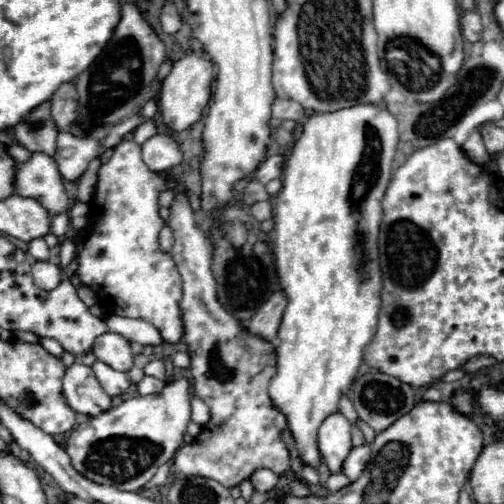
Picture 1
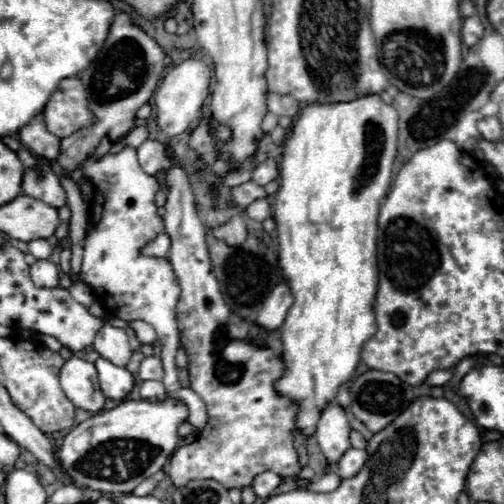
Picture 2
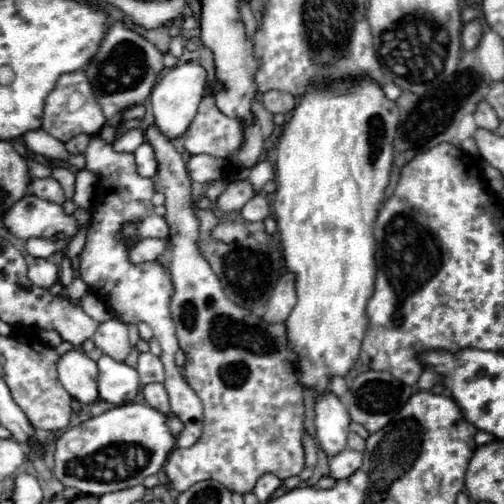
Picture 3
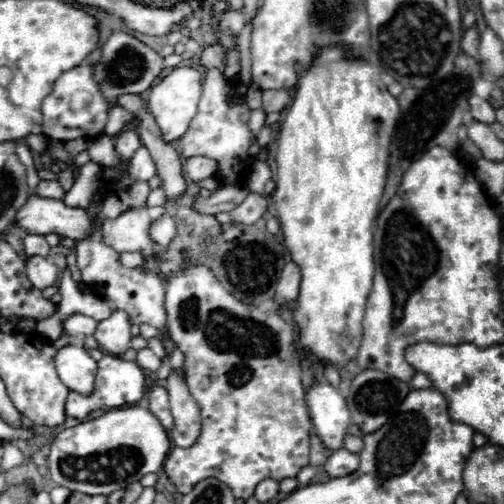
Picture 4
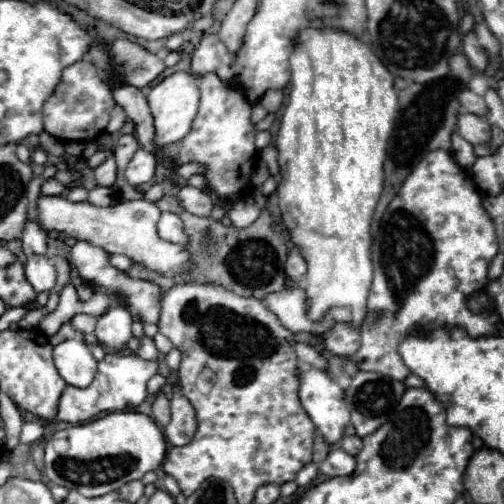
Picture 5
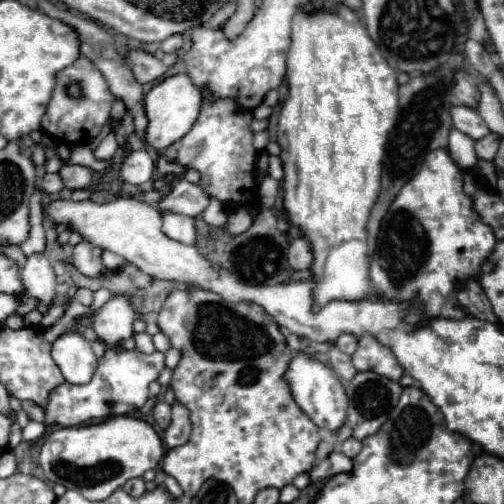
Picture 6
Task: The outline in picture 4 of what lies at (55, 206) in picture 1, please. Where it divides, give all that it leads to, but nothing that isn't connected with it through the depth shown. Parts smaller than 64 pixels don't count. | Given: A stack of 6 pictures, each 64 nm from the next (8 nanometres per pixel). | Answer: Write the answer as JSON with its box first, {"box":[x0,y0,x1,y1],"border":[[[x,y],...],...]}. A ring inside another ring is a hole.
{"box":[36,180,66,200],"border":[[[42,180],[42,182],[36,186],[36,194],[38,194],[38,196],[44,196],[44,198],[62,200],[66,192],[64,192],[64,188],[60,186],[58,180]]]}

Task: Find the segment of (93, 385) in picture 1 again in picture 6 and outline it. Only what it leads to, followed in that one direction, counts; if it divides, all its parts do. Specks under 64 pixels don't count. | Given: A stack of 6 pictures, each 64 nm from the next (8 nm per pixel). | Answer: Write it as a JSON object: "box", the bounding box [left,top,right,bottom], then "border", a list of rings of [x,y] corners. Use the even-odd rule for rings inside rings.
{"box":[52,332,96,384],"border":[[[70,332],[60,336],[52,344],[52,358],[62,370],[62,376],[70,384],[88,384],[96,370],[96,356],[78,332]]]}

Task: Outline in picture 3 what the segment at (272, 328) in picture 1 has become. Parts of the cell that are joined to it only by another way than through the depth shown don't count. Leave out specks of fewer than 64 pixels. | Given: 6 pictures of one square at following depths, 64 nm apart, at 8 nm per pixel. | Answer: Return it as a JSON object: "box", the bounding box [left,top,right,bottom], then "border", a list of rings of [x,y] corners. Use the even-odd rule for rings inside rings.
{"box":[262,272,296,324],"border":[[[286,272],[276,288],[272,290],[270,294],[270,300],[268,300],[268,308],[266,312],[262,314],[262,320],[266,320],[268,324],[278,324],[278,322],[284,322],[288,318],[288,314],[292,312],[296,304],[296,290],[294,290],[294,276],[290,272]]]}

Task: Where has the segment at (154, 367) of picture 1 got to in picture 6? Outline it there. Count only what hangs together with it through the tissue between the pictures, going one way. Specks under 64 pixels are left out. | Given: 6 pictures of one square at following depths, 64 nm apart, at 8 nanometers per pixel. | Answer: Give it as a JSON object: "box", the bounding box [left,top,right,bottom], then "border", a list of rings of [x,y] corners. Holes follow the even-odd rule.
{"box":[134,332,156,354],"border":[[[142,332],[142,334],[136,334],[134,336],[134,340],[136,340],[136,350],[138,352],[142,352],[142,354],[152,354],[156,348],[154,348],[154,344],[152,344],[152,336],[148,336],[146,332]]]}

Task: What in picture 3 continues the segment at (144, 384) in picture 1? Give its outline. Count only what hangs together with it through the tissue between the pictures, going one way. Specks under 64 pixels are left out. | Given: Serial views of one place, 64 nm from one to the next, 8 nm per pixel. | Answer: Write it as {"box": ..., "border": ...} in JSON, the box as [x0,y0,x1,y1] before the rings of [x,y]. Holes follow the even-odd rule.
{"box":[142,382,170,414],"border":[[[158,382],[146,384],[146,386],[142,388],[142,394],[144,394],[144,400],[146,400],[152,408],[162,410],[162,412],[166,412],[166,414],[170,412],[168,394],[166,394],[166,390],[164,390],[164,384],[158,384]]]}

